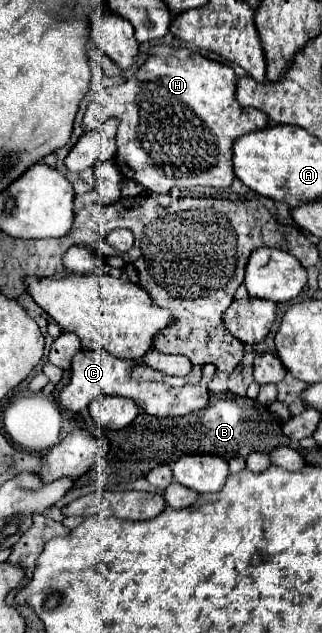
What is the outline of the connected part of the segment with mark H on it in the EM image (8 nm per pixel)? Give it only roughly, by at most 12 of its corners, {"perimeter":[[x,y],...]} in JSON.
{"perimeter":[[159,45],[99,91],[115,163],[149,193],[233,183],[233,143],[269,125],[235,71]]}

